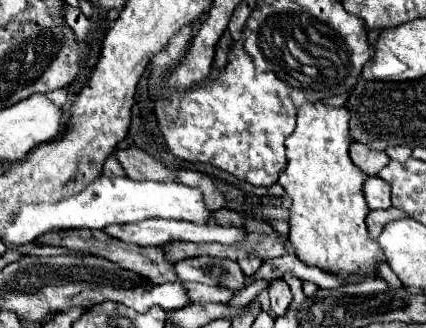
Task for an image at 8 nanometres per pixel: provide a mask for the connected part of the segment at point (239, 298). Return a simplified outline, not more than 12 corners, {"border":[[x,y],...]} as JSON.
{"border":[[265,280],[236,292],[228,303],[247,305],[266,288]]}

